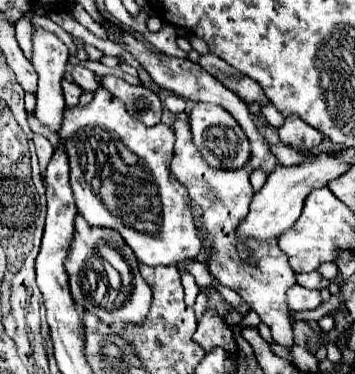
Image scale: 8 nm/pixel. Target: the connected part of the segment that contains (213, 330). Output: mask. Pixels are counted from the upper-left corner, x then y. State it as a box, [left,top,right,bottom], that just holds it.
[193,311,237,353]

